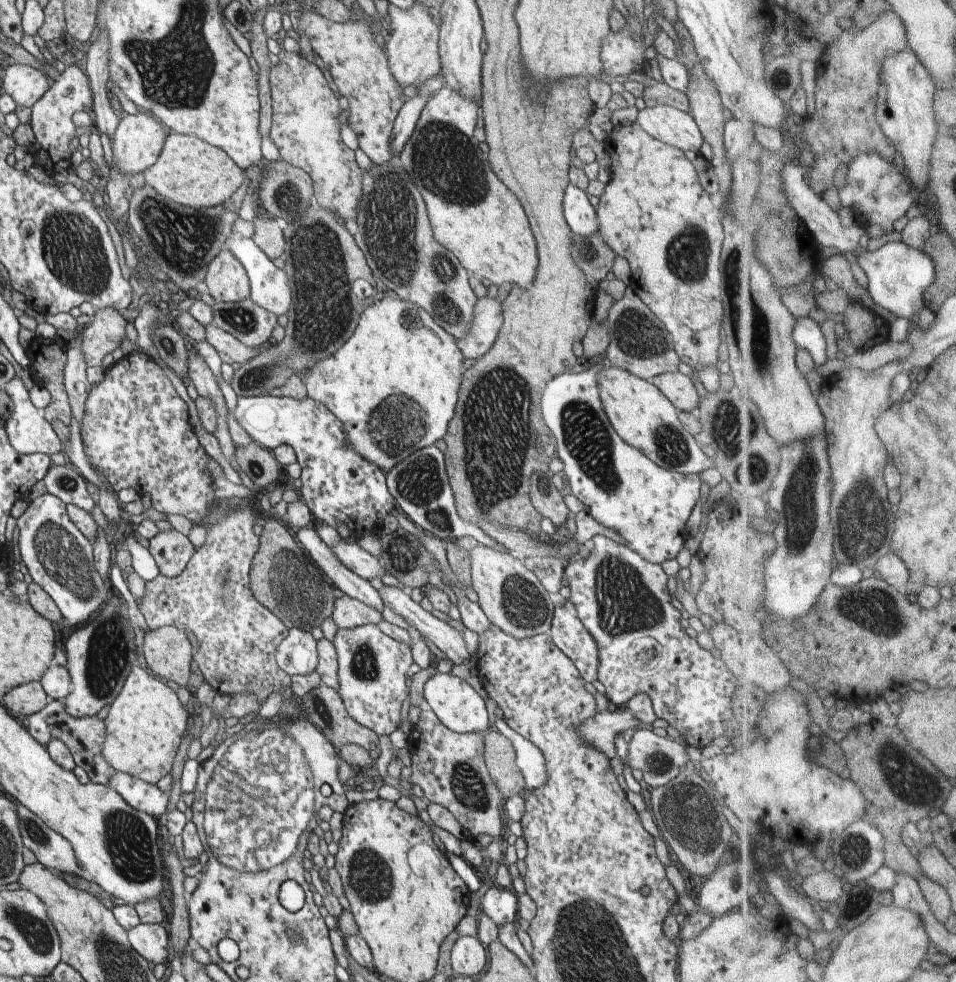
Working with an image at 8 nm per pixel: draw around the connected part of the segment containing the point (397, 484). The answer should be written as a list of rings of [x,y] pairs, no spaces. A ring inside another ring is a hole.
[[[435,445],[421,448],[395,464],[387,472],[387,487],[394,497],[396,506],[402,508],[405,516],[437,539],[448,542],[463,536],[472,536],[485,547],[515,554],[488,536],[477,524],[466,523],[457,513],[453,490],[445,467],[445,456]]]

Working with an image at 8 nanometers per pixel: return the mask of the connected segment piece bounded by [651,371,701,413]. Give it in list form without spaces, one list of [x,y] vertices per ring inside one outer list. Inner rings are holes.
[[[676,371],[664,373],[651,380],[665,395],[666,398],[681,412],[696,412],[701,403],[694,382],[688,376]]]

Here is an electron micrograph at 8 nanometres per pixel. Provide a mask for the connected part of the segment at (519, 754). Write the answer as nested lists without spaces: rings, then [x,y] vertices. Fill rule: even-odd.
[[[502,718],[496,720],[496,726],[493,729],[498,730],[512,741],[517,765],[527,782],[528,790],[542,788],[547,783],[547,770],[543,752],[532,741],[510,728]]]

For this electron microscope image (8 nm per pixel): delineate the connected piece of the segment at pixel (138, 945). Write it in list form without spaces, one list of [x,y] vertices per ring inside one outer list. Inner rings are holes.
[[[140,923],[127,931],[132,948],[152,964],[166,962],[169,932],[160,923]]]

